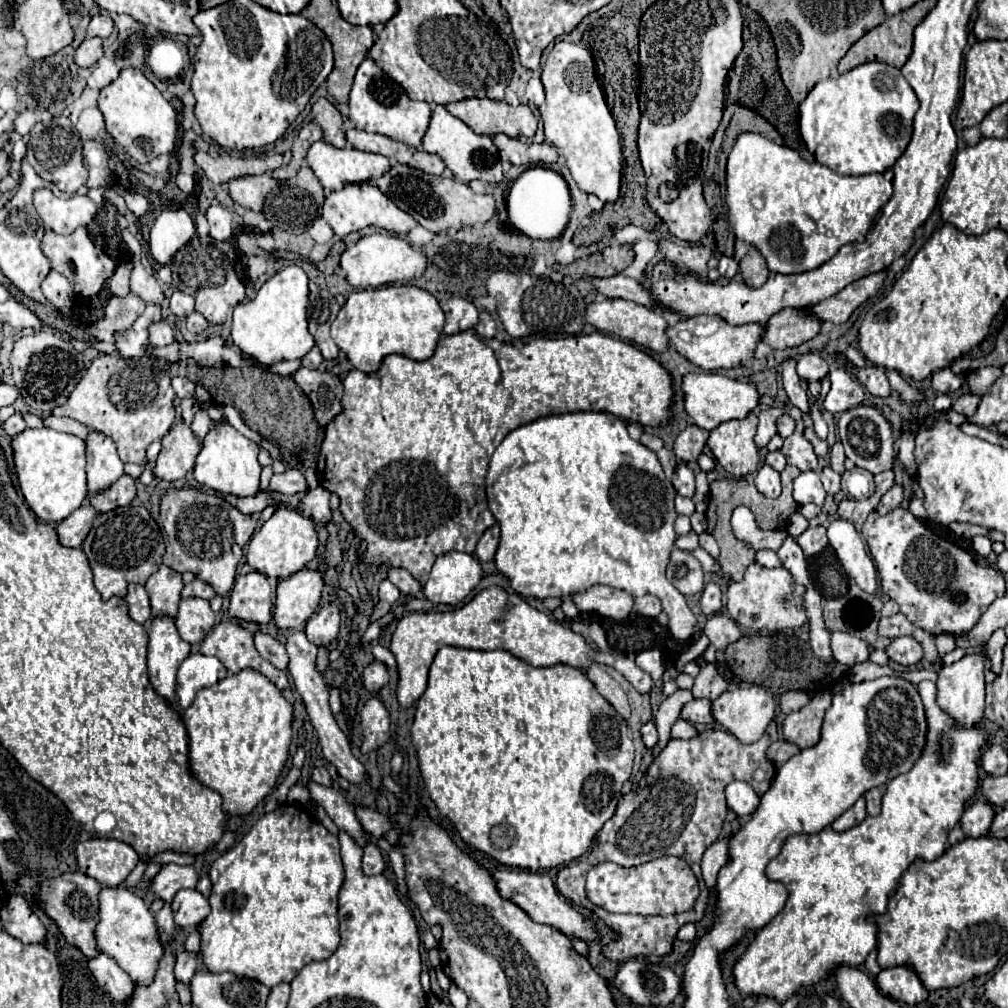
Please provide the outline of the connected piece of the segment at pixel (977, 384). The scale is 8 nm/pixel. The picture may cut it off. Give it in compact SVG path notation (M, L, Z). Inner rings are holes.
M989 366L989 368L979 368L975 372L971 372L967 376L967 382L969 382L969 388L971 392L975 394L983 394L999 376L1001 376L1001 368L995 368L995 366Z

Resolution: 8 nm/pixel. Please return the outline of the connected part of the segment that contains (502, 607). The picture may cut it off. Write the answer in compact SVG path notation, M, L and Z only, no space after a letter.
M499 586L481 590L471 602L449 612L413 612L403 616L391 638L391 652L399 668L399 704L409 708L427 688L429 666L441 646L459 646L473 650L507 650L531 666L567 664L579 670L589 670L593 664L613 666L641 694L649 694L655 686L651 676L635 662L635 654L609 654L591 648L581 634L575 634L565 623L547 618L547 614L531 608L519 594L507 594Z

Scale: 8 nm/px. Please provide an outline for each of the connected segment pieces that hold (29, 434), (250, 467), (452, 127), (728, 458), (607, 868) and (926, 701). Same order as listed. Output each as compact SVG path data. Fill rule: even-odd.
M27 428L13 440L15 470L29 508L43 522L63 522L87 498L85 480L85 442L73 434L51 428Z
M213 424L209 434L203 440L203 450L195 460L193 476L203 488L209 488L221 494L233 494L239 498L257 496L257 492L261 490L261 482L259 482L261 464L257 462L257 454L259 454L259 446L253 440L241 436L233 426Z
M435 104L433 114L431 114L431 124L427 134L423 136L423 150L437 154L443 158L447 168L455 174L457 180L463 184L469 184L471 180L485 180L489 184L497 184L503 180L501 172L501 162L499 162L499 152L489 136L479 136L475 134L465 122L455 118L445 110L445 106Z
M751 414L745 420L723 422L709 434L707 446L713 458L737 478L753 474L759 466L759 452L753 442L757 424L757 416Z
M661 856L633 868L623 868L611 862L597 864L587 874L587 896L595 906L605 908L607 912L665 916L687 912L699 896L699 886L685 860L677 856Z
M923 680L917 690L927 716L927 742L913 768L887 782L881 814L875 818L867 816L859 826L845 832L835 832L827 826L823 832L813 836L789 836L779 854L767 864L767 876L771 880L781 880L789 890L789 898L785 908L767 926L757 930L755 940L735 964L733 976L741 994L755 994L759 998L769 996L783 1002L791 998L797 988L819 982L839 964L863 966L867 954L877 948L879 932L877 924L867 920L869 914L887 912L889 894L895 892L895 884L899 884L903 872L917 858L935 860L945 852L949 830L953 830L959 822L965 812L965 804L979 788L979 758L987 746L987 736L979 724L961 726L943 708L939 708L935 682Z

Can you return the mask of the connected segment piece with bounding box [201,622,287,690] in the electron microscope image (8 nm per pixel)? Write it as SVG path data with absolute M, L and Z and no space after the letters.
M235 622L217 624L201 642L201 654L219 658L221 664L233 674L245 668L253 668L267 676L279 690L287 688L285 672L275 668L257 652L253 644L253 634L247 632L241 624Z

